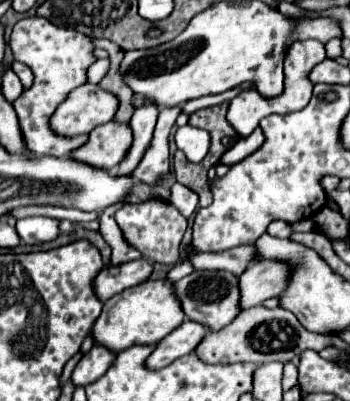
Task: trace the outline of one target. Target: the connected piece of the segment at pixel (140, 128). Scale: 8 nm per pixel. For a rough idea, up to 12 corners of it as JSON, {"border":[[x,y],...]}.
{"border":[[150,102],[136,108],[130,128],[132,146],[118,176],[130,176],[150,146],[158,108]]}

